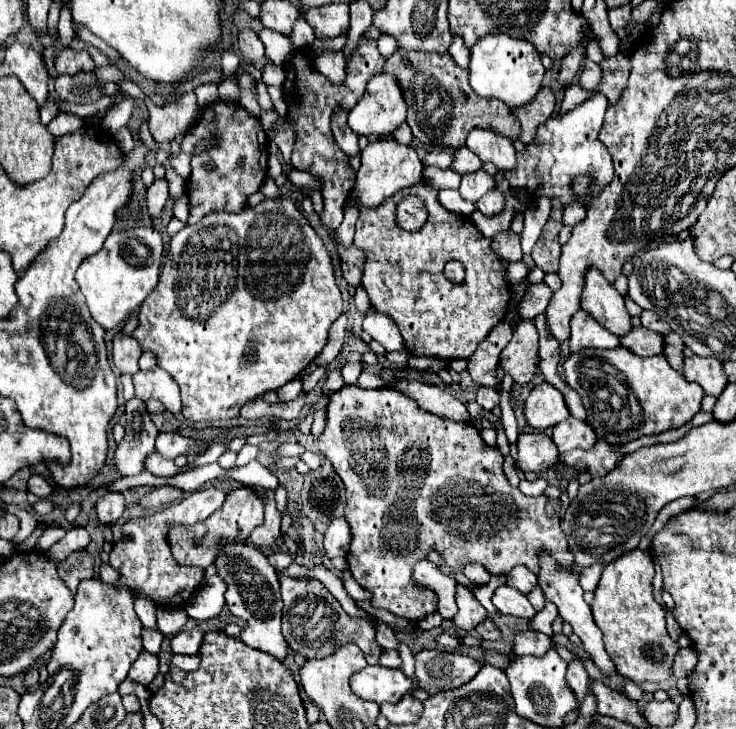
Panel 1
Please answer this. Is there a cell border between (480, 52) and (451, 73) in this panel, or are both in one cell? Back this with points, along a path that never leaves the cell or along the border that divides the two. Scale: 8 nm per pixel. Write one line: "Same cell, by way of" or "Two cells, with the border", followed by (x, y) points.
Two cells, with the border (467, 71), (469, 84), (479, 96), (502, 100), (512, 109)

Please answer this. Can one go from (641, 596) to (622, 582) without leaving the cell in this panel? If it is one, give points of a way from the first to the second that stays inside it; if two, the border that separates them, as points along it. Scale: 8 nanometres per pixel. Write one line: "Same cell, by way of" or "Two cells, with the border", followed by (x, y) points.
Same cell, by way of (637, 594)

